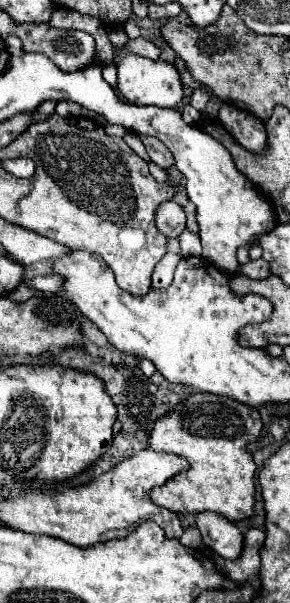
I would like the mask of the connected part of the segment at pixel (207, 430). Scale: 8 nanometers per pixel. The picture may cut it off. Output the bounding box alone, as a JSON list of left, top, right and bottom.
[147,392,261,522]

